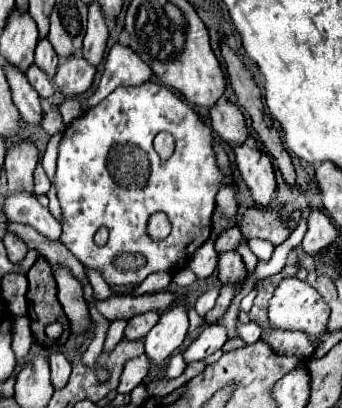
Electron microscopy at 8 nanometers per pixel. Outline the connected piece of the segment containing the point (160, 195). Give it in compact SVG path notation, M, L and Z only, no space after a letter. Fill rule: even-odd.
M145 83L143 87L117 87L111 95L107 95L97 107L83 113L75 119L63 133L57 155L57 171L53 185L57 189L57 199L61 203L61 225L63 235L61 243L87 267L95 269L103 275L109 287L131 285L133 289L143 283L149 273L155 271L175 271L181 269L193 253L209 239L211 235L211 217L215 211L215 195L223 185L231 185L237 191L233 175L225 175L213 151L213 131L203 125L203 121L195 115L185 99L181 99L175 91L161 83ZM167 131L175 137L175 151L163 163L153 149L153 139L157 133ZM163 211L173 229L169 237L161 241L153 241L147 235L147 221L153 213ZM99 227L109 229L109 241L105 247L97 247L93 235ZM133 253L143 255L145 265L141 269L115 269L113 261L119 255Z

